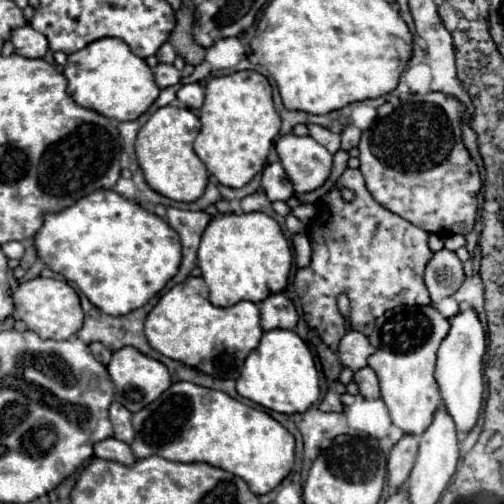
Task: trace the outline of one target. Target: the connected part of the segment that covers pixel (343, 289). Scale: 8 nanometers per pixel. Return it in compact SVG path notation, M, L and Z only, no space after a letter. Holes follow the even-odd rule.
M346 169L344 175L338 179L338 189L326 193L322 197L324 203L320 203L322 207L318 209L318 223L314 221L312 227L318 233L318 237L310 235L312 241L312 263L304 269L298 269L296 277L294 277L294 287L296 293L300 297L302 309L304 309L304 319L306 323L318 331L320 339L332 349L338 349L340 339L344 337L346 329L348 329L348 321L344 319L344 315L338 311L336 299L340 293L346 293L350 299L350 329L356 329L364 335L370 335L374 329L374 321L388 309L394 309L398 305L430 305L430 295L428 289L422 281L424 275L424 267L432 257L432 251L428 247L428 233L412 223L408 223L406 219L394 215L392 211L384 209L380 203L374 201L374 197L368 193L366 185L364 185L364 177L360 173L360 169ZM346 187L350 191L354 191L354 199L352 201L344 201L344 197L340 195L340 189Z

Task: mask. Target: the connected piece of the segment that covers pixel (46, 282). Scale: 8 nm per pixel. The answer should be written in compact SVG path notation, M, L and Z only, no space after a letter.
M36 277L36 279L22 283L12 295L12 299L16 307L16 317L24 321L28 329L34 331L42 339L68 339L76 335L82 327L84 313L80 307L80 299L66 281Z

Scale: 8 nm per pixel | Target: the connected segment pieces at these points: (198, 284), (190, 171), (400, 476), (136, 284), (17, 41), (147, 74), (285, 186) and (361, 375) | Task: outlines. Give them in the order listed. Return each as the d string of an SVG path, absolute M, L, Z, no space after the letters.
M188 277L160 297L148 313L144 335L162 355L196 367L218 379L238 379L246 355L256 349L262 337L260 311L250 301L240 301L228 309L214 307L208 301L208 287L202 277Z
M174 105L160 107L148 123L138 131L136 137L136 157L140 169L144 171L146 183L160 195L174 201L196 201L208 183L206 165L194 153L192 143L200 133L200 121L190 109L180 109Z
M404 435L390 451L388 457L388 485L396 491L396 489L404 489L412 465L416 461L416 453L418 453L418 445L420 439L416 435Z
M112 189L94 191L72 207L66 207L62 213L48 213L44 217L44 227L34 237L34 245L38 257L52 271L64 275L64 279L74 283L90 299L92 305L114 317L126 315L146 305L178 273L180 267L178 233L168 227L164 219L144 211L138 203L120 197Z
M30 25L14 29L12 31L12 43L16 47L16 53L22 57L34 57L40 59L48 51L48 41L42 33L34 31Z
M104 37L68 55L64 77L68 79L68 95L80 107L92 109L116 121L136 121L160 95L152 69L146 65L146 61L136 57L128 45L116 37Z
M270 163L262 173L262 189L270 201L288 201L294 195L294 187L282 167L282 163Z
M364 367L354 373L354 383L360 389L360 395L366 399L378 399L380 397L380 387L378 387L378 377L370 367Z

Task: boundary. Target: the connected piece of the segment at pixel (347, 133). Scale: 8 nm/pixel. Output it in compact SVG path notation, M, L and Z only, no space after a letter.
M348 125L344 131L342 131L342 145L340 145L340 149L342 151L350 151L352 147L356 147L358 145L358 141L360 141L360 129L358 127L354 127L354 125Z

